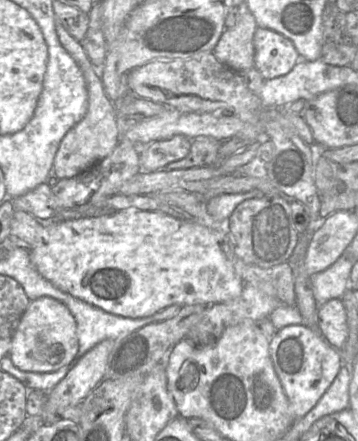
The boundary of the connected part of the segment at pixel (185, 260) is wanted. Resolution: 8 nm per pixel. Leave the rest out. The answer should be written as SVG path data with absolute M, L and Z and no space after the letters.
M137 208L113 215L43 222L43 236L29 252L37 271L54 286L106 312L128 318L151 316L171 305L209 306L230 301L241 295L244 285L224 254L216 229Z

